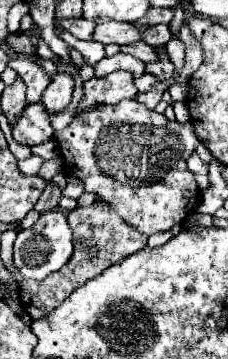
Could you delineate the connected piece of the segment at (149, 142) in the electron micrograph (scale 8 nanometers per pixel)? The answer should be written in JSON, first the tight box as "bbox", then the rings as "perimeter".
{"bbox":[56,101,200,237],"perimeter":[[[124,101],[112,107],[84,111],[80,119],[74,119],[64,131],[56,133],[56,141],[64,159],[64,173],[78,177],[88,193],[94,193],[98,201],[108,203],[108,207],[112,207],[130,227],[136,227],[136,231],[146,237],[184,223],[196,209],[198,183],[194,173],[186,167],[186,159],[200,145],[192,123],[168,121],[164,115],[146,109],[138,101]]]}

